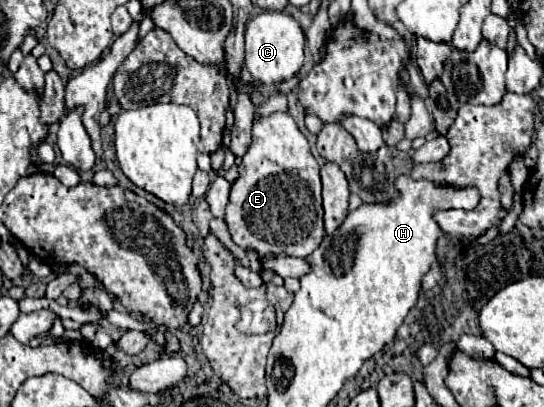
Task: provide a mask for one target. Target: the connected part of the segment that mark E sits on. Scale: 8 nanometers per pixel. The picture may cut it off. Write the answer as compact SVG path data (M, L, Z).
M274 112L270 116L256 116L252 128L252 144L242 156L238 166L240 176L232 184L230 202L226 206L226 224L232 234L232 240L244 250L256 250L262 256L266 254L288 254L296 258L306 258L316 250L320 238L324 236L322 222L322 198L320 198L320 174L318 162L310 152L306 136L298 130L294 118L288 112Z

